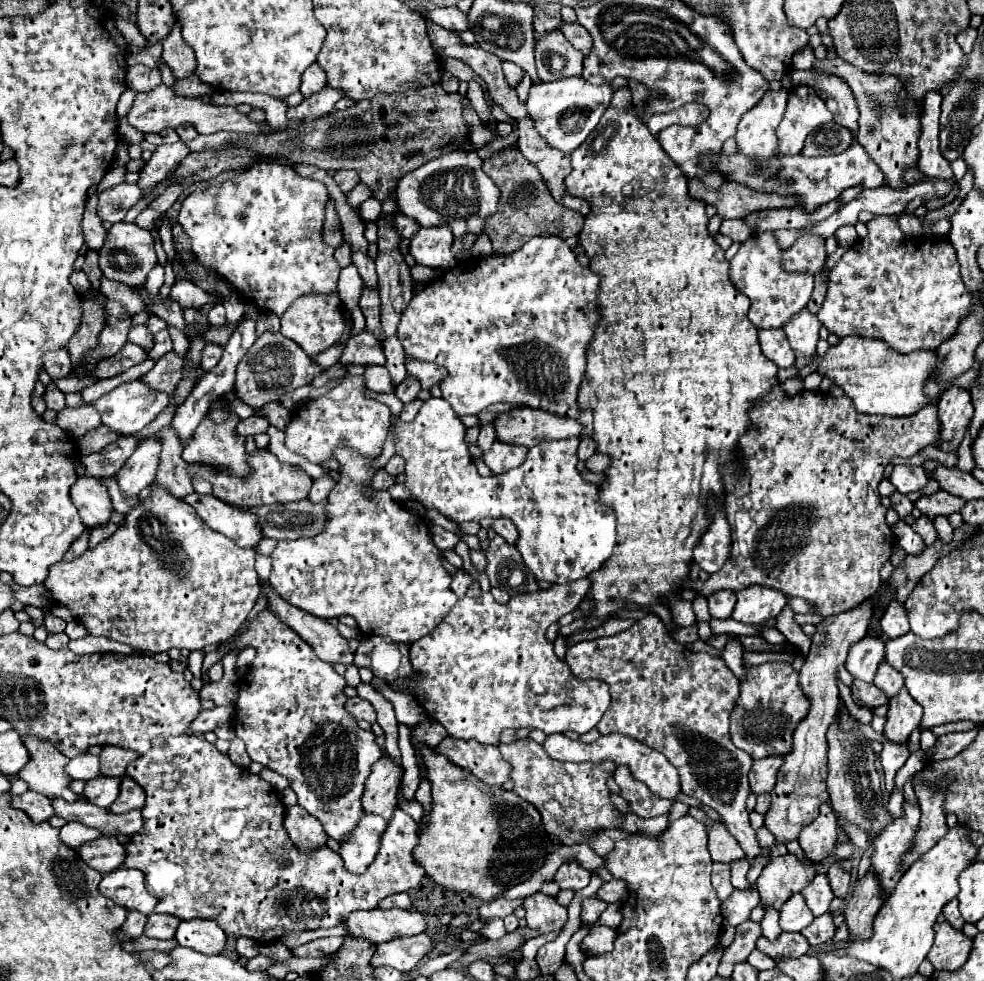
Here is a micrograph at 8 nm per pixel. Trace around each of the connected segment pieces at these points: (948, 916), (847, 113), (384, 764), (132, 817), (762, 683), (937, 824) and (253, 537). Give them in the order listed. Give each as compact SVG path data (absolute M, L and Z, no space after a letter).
M953 899L953 901L949 901L945 907L943 907L943 915L945 915L945 921L949 921L955 929L961 929L963 927L963 917L961 917L961 913L959 913L959 909L957 909L957 899Z
M793 69L791 71L791 83L813 87L817 91L817 95L823 97L827 109L833 113L833 121L843 125L843 127L849 127L855 135L859 109L857 109L855 97L851 95L851 89L847 87L847 83L843 83L841 77L829 75L829 73Z
M383 753L383 757L373 765L371 775L367 777L363 809L375 811L389 821L397 807L397 791L401 785L401 777L403 767L389 753Z
M53 799L53 809L55 809L55 815L63 817L65 821L79 821L109 837L135 835L141 831L145 823L139 809L117 815L117 813L111 813L109 809L95 807L85 799L81 799L79 803L63 803L63 799Z
M765 663L749 669L747 679L741 683L741 693L735 705L735 713L731 713L731 739L735 747L747 751L753 759L763 759L769 755L787 755L791 751L791 735L795 731L795 723L807 715L807 699L799 689L799 675L793 671L789 663Z
M917 783L915 793L921 805L921 821L919 829L915 833L915 843L911 845L911 851L903 855L903 867L911 867L919 857L923 857L949 829L945 825L945 811L943 811L943 787L945 783L939 783L937 789L927 787L925 783Z
M193 493L193 495L187 495L183 501L189 503L213 531L223 533L237 547L255 549L263 539L259 515L251 511L239 511L239 507L231 507L215 499L215 495Z

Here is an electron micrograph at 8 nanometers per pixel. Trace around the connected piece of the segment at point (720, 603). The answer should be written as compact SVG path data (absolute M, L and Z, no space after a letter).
M727 589L711 593L707 599L709 599L709 613L711 613L711 617L717 617L717 619L731 617L731 611L737 601L735 591L727 591Z

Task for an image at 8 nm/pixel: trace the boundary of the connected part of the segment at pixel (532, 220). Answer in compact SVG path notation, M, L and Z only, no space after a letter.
M503 149L489 159L483 161L483 171L493 177L501 191L499 199L499 211L489 219L489 237L493 241L493 251L509 255L517 251L523 243L527 243L535 235L561 235L561 239L569 239L579 235L583 229L583 215L577 211L571 211L557 203L549 191L539 183L539 171L523 159L523 155L517 149Z

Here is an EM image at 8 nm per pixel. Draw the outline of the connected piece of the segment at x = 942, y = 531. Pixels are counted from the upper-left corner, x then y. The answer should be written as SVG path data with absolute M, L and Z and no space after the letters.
M939 515L939 517L935 517L935 529L937 529L937 533L939 533L939 537L943 539L943 541L951 541L951 535L953 535L953 527L949 525L949 521L947 521L947 517L943 517L943 515Z

